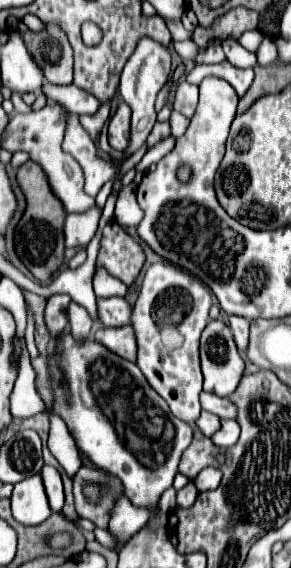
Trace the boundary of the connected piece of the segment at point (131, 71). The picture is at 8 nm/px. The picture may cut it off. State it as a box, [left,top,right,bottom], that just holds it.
[120,37,172,155]

